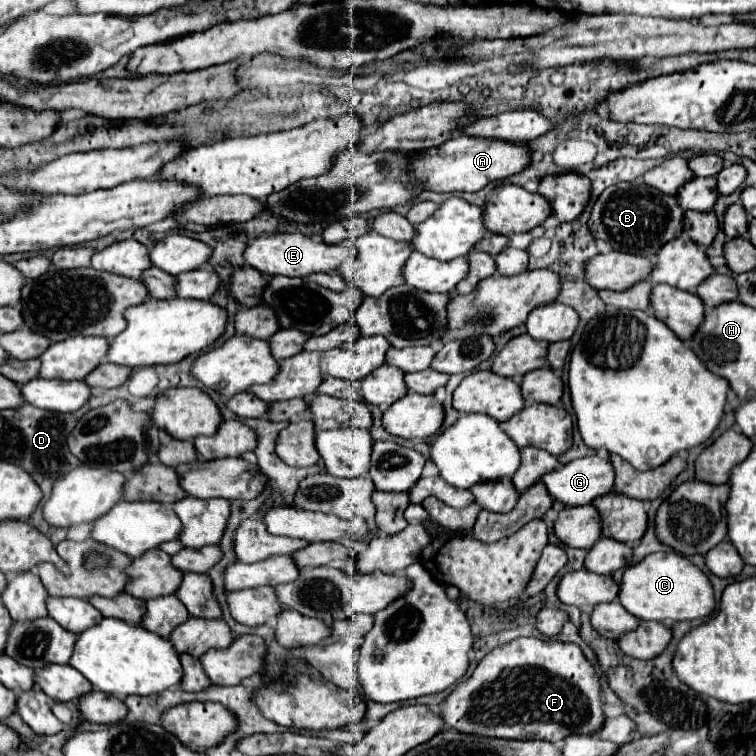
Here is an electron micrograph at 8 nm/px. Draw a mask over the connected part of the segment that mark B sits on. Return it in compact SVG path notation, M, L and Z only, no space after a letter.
M642 180L620 182L616 186L606 188L598 196L598 200L592 206L588 226L594 238L608 242L618 252L630 252L630 254L654 258L666 242L682 234L684 210L678 206L676 196L662 194L652 186L646 186Z

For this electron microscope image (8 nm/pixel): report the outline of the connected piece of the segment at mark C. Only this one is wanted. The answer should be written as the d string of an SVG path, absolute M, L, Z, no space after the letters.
M656 552L640 564L628 566L620 584L620 604L640 620L698 620L706 618L716 608L714 588L710 578L678 552Z

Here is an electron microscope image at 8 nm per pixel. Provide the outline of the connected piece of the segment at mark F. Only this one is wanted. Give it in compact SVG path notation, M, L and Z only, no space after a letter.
M516 638L510 644L494 648L476 666L474 674L456 686L456 690L442 702L442 718L446 726L466 734L490 736L490 738L538 738L548 742L560 742L570 734L590 736L602 728L606 720L602 710L602 686L592 664L586 660L578 644L540 640L540 638Z

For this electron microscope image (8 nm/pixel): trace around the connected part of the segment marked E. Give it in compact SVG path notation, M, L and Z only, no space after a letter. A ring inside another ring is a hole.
M296 232L296 234L272 234L260 236L252 240L244 252L244 260L248 266L260 270L266 276L310 276L316 272L332 272L338 270L346 258L354 258L356 250L352 244L324 244L314 242L312 238Z

